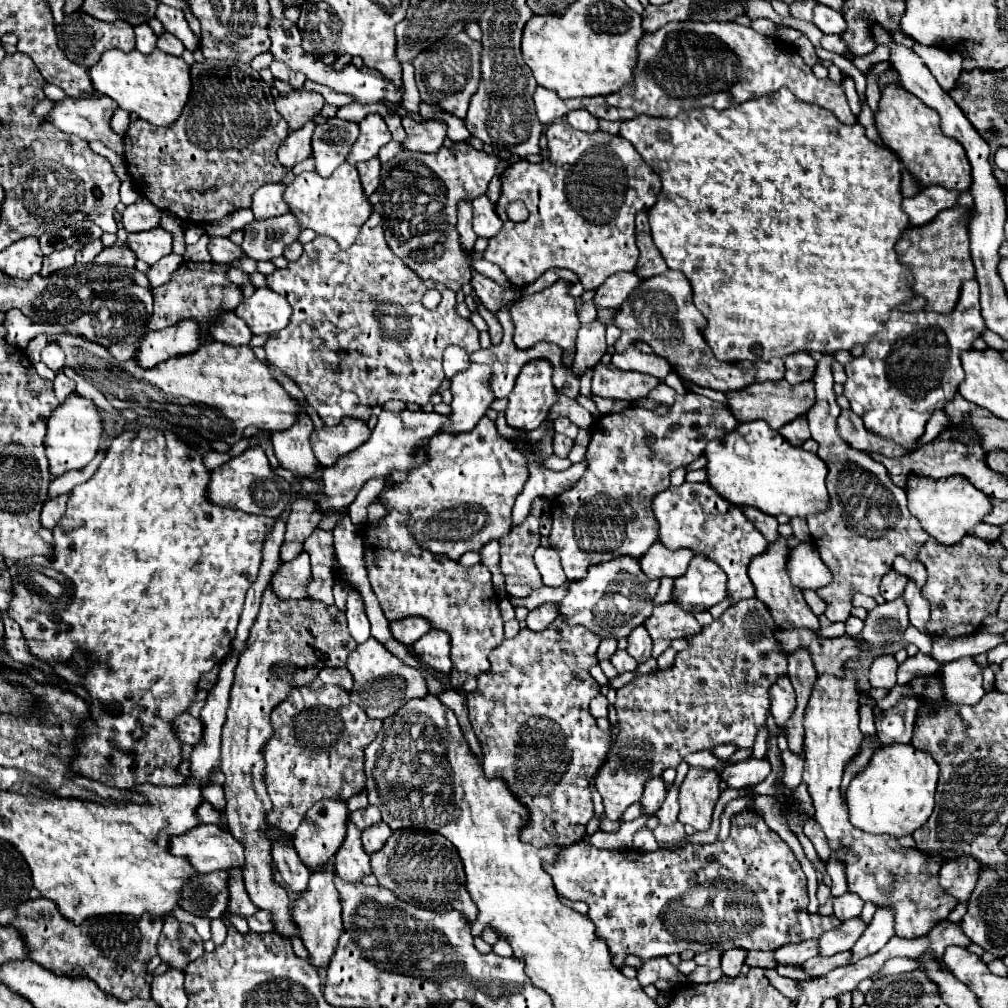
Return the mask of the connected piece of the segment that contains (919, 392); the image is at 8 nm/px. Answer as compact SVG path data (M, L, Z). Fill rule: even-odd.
M974 279L962 281L960 299L950 313L942 315L942 313L928 313L928 311L918 311L918 313L890 311L890 315L886 315L886 323L882 331L874 335L874 339L864 347L864 353L860 357L856 357L852 363L846 365L848 381L844 389L852 405L852 411L862 417L864 427L874 435L892 439L902 447L914 449L918 439L924 435L924 425L930 419L930 415L942 409L956 395L958 385L964 379L960 353L972 349L972 343L976 337L980 337L982 329L986 327L980 315L978 281Z

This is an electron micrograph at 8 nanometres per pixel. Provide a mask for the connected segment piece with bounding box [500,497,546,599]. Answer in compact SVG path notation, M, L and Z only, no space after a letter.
M544 497L534 499L534 503L530 507L530 513L524 519L524 523L514 525L512 531L506 537L500 539L500 569L502 569L504 577L506 577L506 593L508 593L510 599L526 597L530 591L542 587L542 579L540 579L538 569L536 569L536 565L532 561L532 555L538 549L538 541L540 541L538 525L540 525L540 517L542 517L544 505L546 505L546 499Z

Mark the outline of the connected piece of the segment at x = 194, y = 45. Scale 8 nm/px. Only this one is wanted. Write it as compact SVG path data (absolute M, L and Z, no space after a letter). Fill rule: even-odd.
M160 3L158 11L156 11L156 19L160 19L162 25L166 27L166 31L172 33L172 35L176 35L184 43L186 49L190 49L190 51L198 49L200 39L192 33L192 29L190 29L190 25L188 25L188 21L184 17L184 11Z

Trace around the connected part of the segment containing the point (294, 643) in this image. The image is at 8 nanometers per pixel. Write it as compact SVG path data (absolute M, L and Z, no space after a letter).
M268 587L264 597L262 597L262 605L260 605L260 613L254 621L254 627L250 629L250 639L246 641L246 651L242 651L240 659L238 659L238 667L236 667L236 675L234 675L234 685L230 691L230 709L228 709L228 719L224 723L222 729L222 771L226 775L226 783L224 783L224 793L226 793L226 819L228 819L228 831L234 835L234 839L238 839L244 845L244 859L246 859L246 867L242 867L244 873L244 885L246 891L252 899L252 903L258 909L266 909L272 911L274 915L274 925L276 925L276 933L290 937L296 933L296 925L292 921L290 915L290 905L288 905L288 895L286 889L282 889L280 885L274 883L272 877L272 845L264 835L264 825L266 825L266 811L272 807L270 797L266 793L266 785L264 785L264 757L262 757L262 747L264 743L270 739L270 711L282 701L286 699L286 695L290 693L292 687L300 687L310 683L318 671L322 667L344 667L348 655L356 649L356 641L352 639L352 635L348 633L348 625L346 625L346 615L338 609L338 607L326 607L324 603L318 601L280 601L272 589Z

